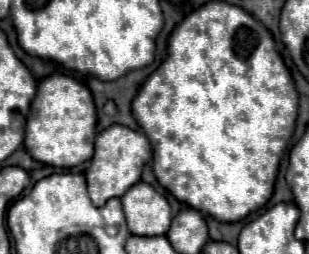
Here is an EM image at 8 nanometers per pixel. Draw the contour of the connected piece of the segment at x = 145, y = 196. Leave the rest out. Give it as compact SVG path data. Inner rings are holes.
M146 182L134 184L122 196L122 208L130 234L160 236L170 228L172 210L168 200Z

